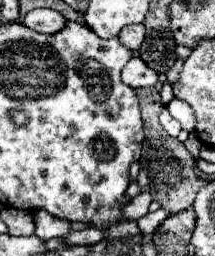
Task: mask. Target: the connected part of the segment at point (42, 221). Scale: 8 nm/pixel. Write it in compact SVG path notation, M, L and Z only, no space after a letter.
M37 210L35 212L35 234L41 238L41 240L51 240L51 238L61 238L63 234L67 234L71 228L69 228L69 222L61 220L61 218L51 218L45 210Z

